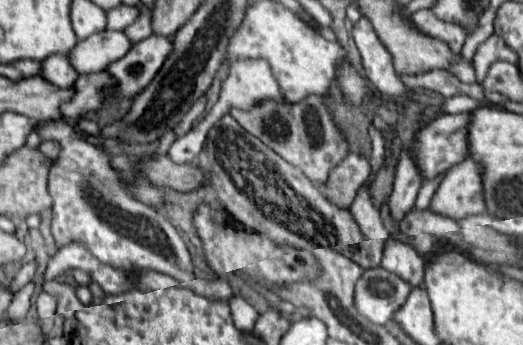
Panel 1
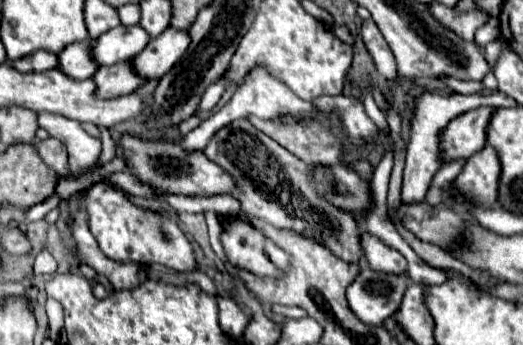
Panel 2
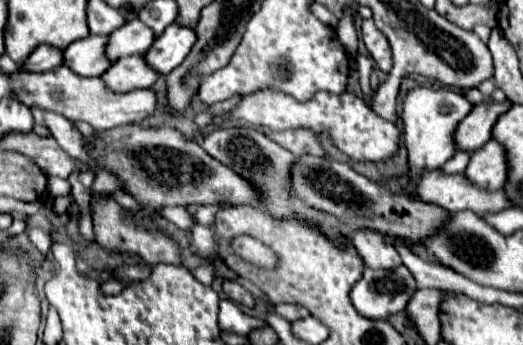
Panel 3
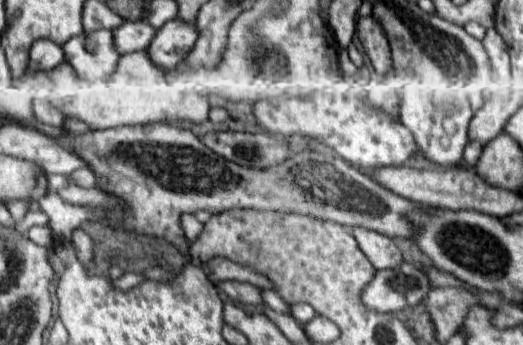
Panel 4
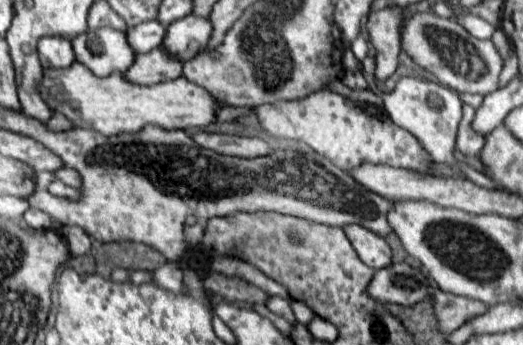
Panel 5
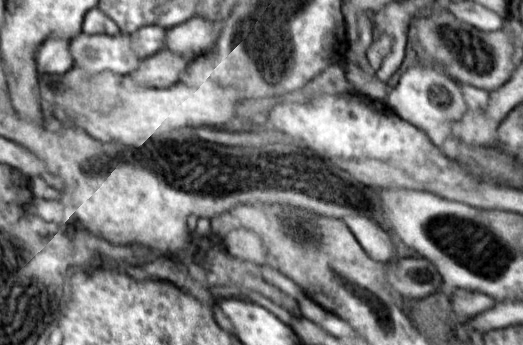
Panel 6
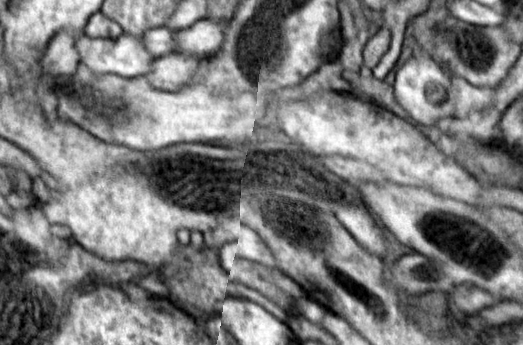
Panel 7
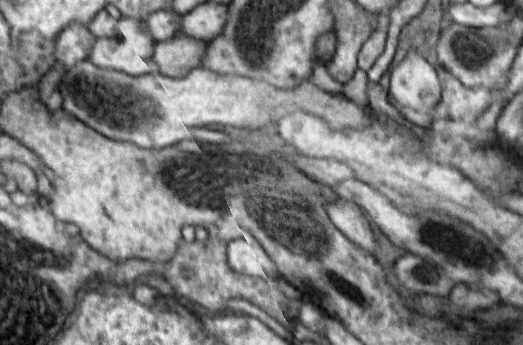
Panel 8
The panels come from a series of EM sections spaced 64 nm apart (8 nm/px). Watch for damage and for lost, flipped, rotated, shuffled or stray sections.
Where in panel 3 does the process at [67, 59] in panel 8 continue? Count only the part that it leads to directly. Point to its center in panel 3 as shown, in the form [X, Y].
[45, 58]

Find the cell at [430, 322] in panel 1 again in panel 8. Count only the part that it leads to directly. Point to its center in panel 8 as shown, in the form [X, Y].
[471, 296]

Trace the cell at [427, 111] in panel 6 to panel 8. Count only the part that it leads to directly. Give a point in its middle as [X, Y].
[414, 82]

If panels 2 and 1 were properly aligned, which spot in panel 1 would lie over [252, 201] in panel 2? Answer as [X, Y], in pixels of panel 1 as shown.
[242, 204]

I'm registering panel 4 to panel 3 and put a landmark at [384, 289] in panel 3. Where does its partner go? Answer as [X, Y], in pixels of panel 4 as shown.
[390, 289]

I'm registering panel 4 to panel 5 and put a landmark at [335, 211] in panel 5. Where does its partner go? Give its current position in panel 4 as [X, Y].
[341, 211]

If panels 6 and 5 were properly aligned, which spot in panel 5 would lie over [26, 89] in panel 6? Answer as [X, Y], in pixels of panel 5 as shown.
[31, 83]

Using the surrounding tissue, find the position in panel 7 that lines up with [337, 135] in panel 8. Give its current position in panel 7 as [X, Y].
[343, 133]

